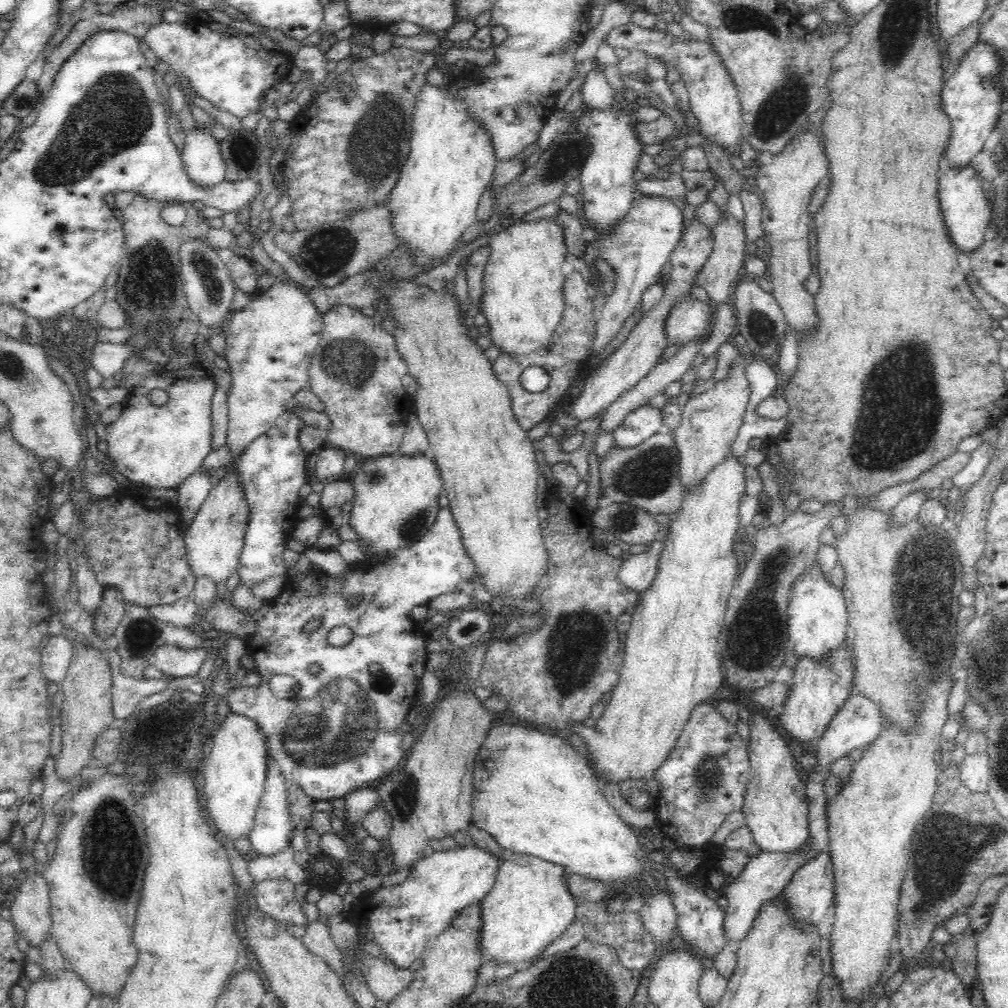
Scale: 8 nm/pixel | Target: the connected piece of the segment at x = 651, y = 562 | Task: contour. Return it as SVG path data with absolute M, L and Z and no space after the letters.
M654 539L653 541L644 544L645 549L639 554L630 555L630 557L622 563L620 570L618 571L618 580L622 585L638 592L646 591L654 582L655 576L658 572L659 560L661 552L663 551L665 541L660 539Z

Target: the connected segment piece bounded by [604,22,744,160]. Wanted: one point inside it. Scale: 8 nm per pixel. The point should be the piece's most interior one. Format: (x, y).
(714, 101)

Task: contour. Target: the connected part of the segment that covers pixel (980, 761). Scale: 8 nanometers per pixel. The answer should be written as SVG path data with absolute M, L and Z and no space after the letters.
M989 754L965 755L958 770L959 778L972 793L986 793L989 781Z

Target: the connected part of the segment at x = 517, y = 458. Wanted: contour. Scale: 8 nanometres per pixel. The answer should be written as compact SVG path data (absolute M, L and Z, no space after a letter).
M402 279L382 287L378 298L381 296L390 296L388 306L392 312L388 317L395 318L397 322L393 334L396 348L407 364L408 374L417 382L415 412L426 429L429 447L434 449L443 490L448 493L449 510L461 535L460 543L470 555L480 583L493 596L490 604L494 607L494 619L498 621L501 606L514 607L509 606L506 598L531 600L534 588L548 570L549 554L537 505L539 466L532 441L514 417L508 388L496 379L484 350L468 337L468 327L460 315L455 294L443 290L432 292L426 285Z

